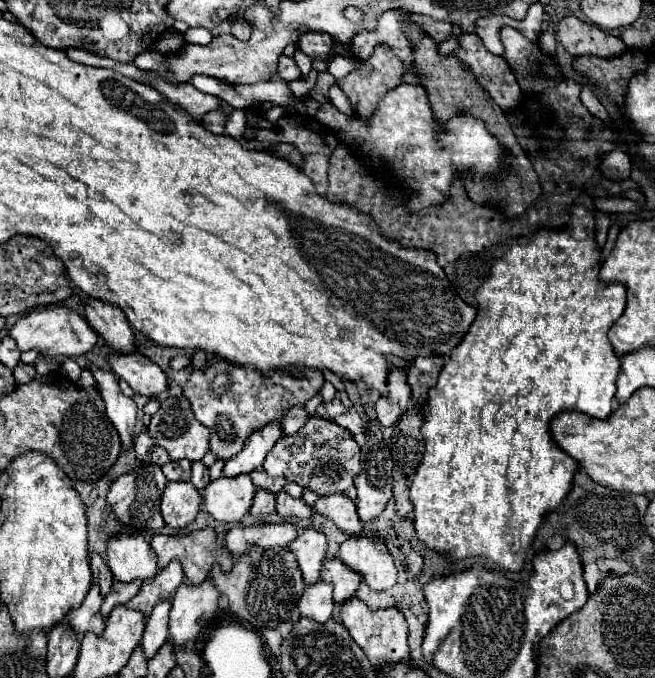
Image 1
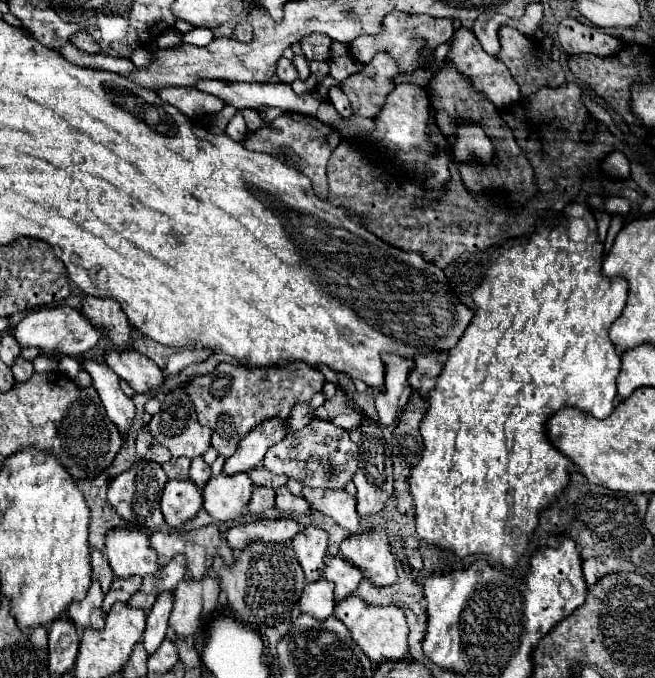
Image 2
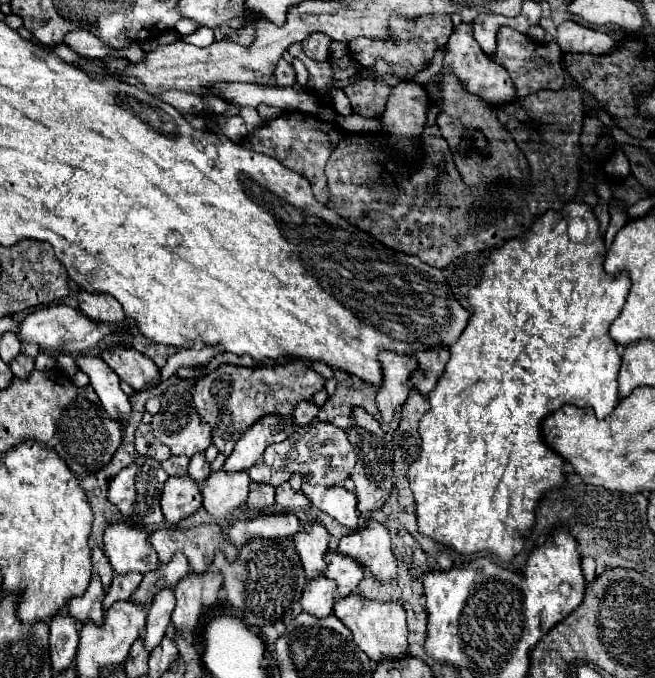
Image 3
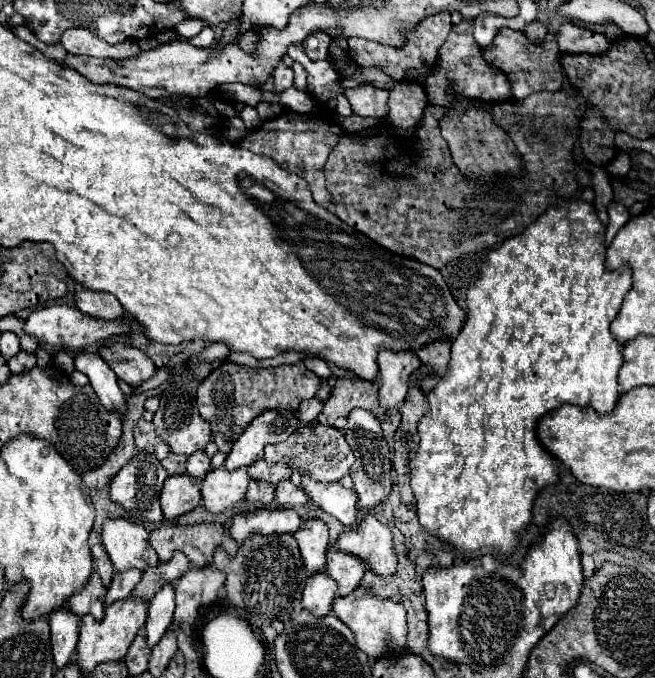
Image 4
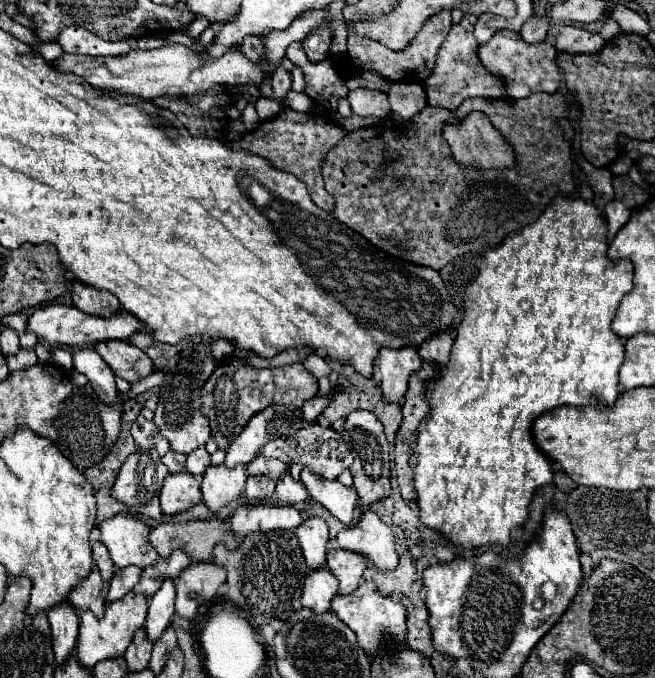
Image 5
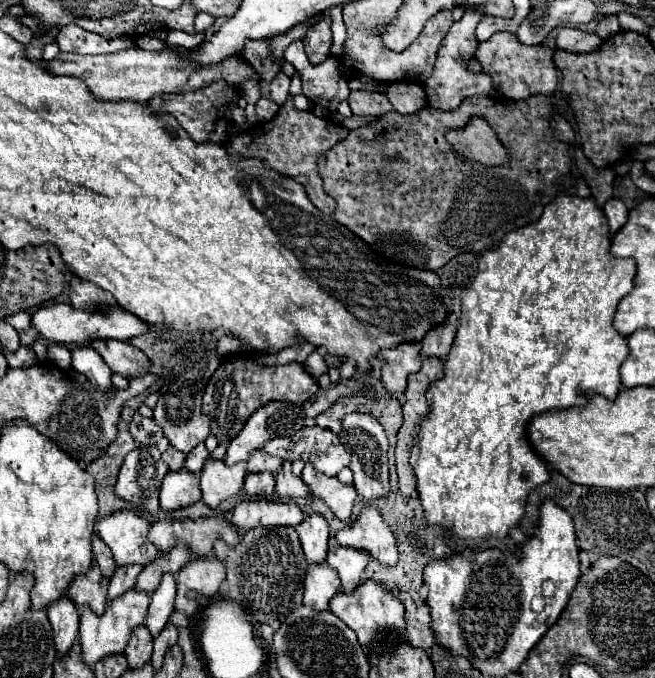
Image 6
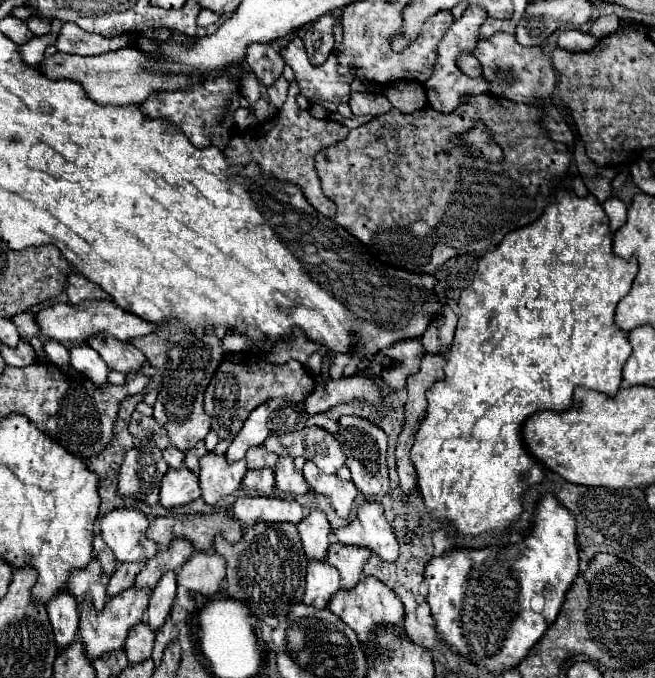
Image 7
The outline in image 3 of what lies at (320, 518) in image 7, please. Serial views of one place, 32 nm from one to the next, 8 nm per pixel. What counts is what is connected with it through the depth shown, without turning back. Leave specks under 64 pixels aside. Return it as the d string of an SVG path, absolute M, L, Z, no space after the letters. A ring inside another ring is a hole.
M306 524L302 532L294 534L296 552L304 566L306 578L314 580L326 570L326 550L328 550L328 532L322 524Z

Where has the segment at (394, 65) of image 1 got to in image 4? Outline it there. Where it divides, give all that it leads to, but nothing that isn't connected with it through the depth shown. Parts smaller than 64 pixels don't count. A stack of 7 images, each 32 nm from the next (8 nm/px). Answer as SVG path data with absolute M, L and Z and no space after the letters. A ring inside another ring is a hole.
M360 84L356 88L344 90L346 98L352 104L352 112L358 116L372 116L372 118L384 118L388 112L388 90L376 88L372 84Z

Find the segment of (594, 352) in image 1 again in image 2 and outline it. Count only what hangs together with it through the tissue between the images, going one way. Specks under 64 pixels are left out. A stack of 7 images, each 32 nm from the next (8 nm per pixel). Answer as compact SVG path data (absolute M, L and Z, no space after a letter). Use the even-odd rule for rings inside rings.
M580 204L580 208L570 206L568 218L584 218L590 226L590 234L584 242L574 242L566 234L566 224L540 224L534 234L526 238L512 240L510 244L504 244L490 262L490 268L486 272L484 282L472 292L476 312L466 328L462 340L456 344L456 348L450 350L450 356L446 360L446 366L442 374L438 376L436 386L428 394L428 410L424 414L424 420L420 424L420 434L424 440L424 452L422 460L412 468L410 474L410 492L414 498L414 510L416 510L416 532L422 540L426 540L432 546L438 546L442 550L452 550L454 556L464 558L472 554L484 554L492 558L496 564L506 568L516 568L524 550L528 548L530 534L538 526L538 516L546 504L554 504L554 496L566 488L566 480L570 480L570 468L574 466L572 460L564 454L560 454L546 436L546 420L558 412L560 408L572 406L578 410L590 412L594 418L606 418L614 410L616 400L616 376L620 372L620 356L616 354L614 344L608 338L608 328L612 322L622 314L626 306L626 292L628 284L622 278L604 278L602 276L602 260L604 260L604 246L598 242L596 234L596 222L594 216Z

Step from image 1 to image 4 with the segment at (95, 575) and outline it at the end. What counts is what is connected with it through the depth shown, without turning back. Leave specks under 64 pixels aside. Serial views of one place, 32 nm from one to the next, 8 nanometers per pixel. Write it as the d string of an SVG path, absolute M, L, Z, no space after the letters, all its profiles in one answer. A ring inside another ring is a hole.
M100 544L92 546L92 560L94 560L94 570L100 574L104 586L108 586L112 576L114 576L114 568L112 568L112 562L110 562L108 554L104 552L104 548Z

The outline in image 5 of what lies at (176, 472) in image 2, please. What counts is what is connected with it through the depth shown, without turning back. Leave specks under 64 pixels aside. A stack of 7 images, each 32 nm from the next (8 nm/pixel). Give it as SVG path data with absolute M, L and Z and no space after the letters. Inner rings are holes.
M166 452L166 456L162 458L162 464L174 474L174 472L184 472L184 462L186 462L186 456L184 454L178 454L178 452Z

